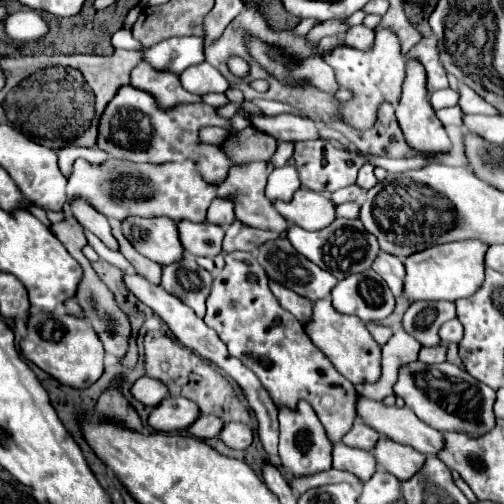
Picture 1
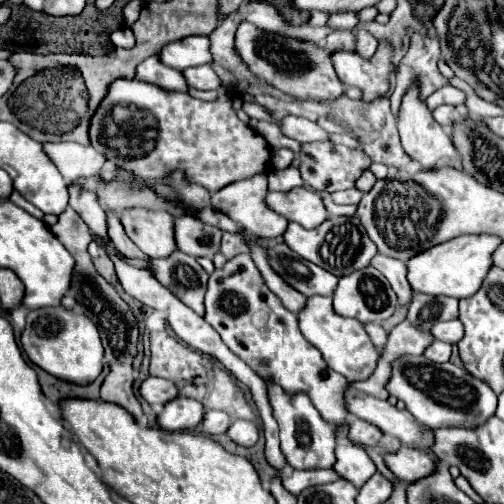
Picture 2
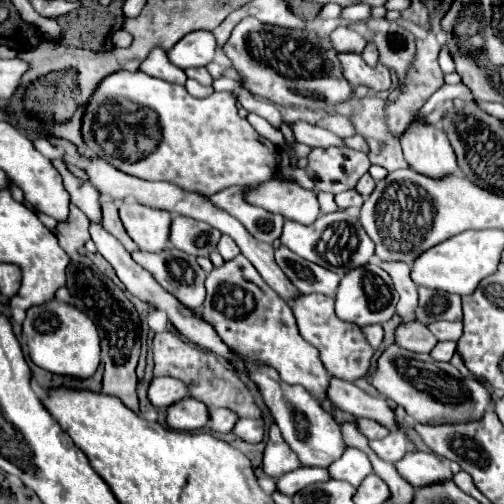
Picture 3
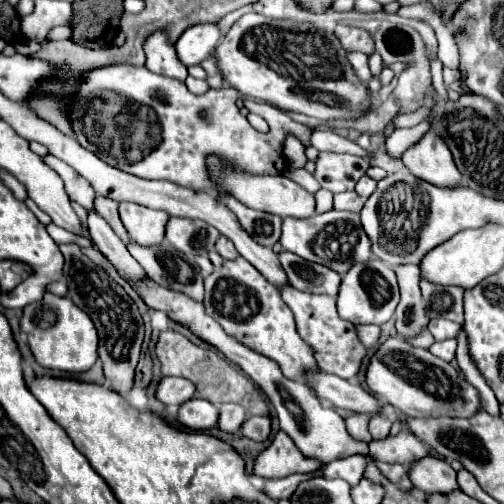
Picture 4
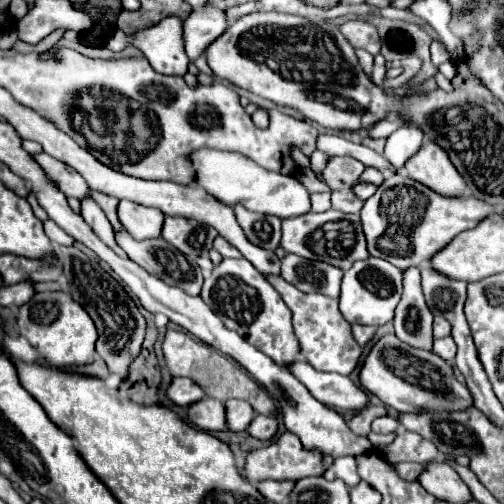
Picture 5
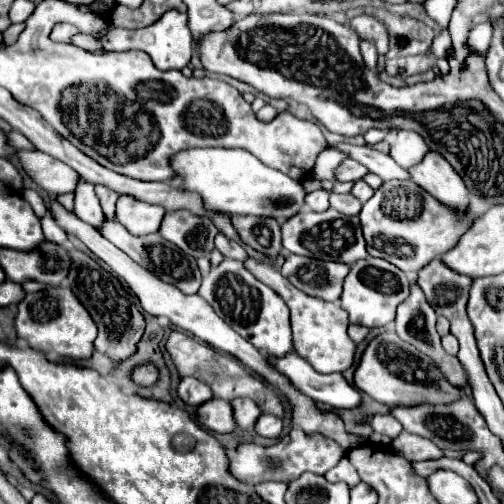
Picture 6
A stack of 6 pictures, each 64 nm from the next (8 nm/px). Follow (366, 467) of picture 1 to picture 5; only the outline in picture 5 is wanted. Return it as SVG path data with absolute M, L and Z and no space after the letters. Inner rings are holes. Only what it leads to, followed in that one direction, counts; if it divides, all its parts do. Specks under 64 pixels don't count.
M344 456L344 458L336 458L334 464L324 472L324 478L326 480L344 480L350 488L356 486L360 482L360 476L358 476L358 468L356 468L356 460L352 456Z

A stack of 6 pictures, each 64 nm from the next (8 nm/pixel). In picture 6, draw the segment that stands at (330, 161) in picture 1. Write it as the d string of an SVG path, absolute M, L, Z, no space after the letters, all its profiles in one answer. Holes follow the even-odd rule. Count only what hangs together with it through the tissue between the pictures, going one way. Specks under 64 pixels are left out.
M348 158L340 168L338 168L338 182L354 182L360 180L368 174L368 168L364 168L362 164L356 164L356 160Z

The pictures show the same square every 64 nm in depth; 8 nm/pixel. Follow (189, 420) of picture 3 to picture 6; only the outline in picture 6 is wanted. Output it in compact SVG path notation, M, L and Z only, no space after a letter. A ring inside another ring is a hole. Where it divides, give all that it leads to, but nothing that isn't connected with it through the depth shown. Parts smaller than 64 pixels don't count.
M212 398L198 406L198 420L202 426L214 432L232 432L236 428L232 404L220 398Z

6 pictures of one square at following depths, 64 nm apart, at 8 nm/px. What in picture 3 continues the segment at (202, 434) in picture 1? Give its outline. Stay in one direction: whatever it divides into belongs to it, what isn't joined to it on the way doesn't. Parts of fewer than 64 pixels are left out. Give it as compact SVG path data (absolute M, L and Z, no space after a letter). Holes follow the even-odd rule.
M216 408L210 412L210 422L208 426L212 430L218 430L218 432L230 432L234 428L234 424L238 422L238 416L236 412L232 412L230 408Z

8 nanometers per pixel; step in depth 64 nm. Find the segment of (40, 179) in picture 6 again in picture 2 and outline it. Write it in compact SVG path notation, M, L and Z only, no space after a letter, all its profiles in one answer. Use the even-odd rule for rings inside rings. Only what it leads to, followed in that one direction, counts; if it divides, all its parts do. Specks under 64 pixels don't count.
M68 184L70 190L70 206L84 218L92 232L108 238L106 234L106 214L98 204L98 196L88 188L76 188L76 184Z

